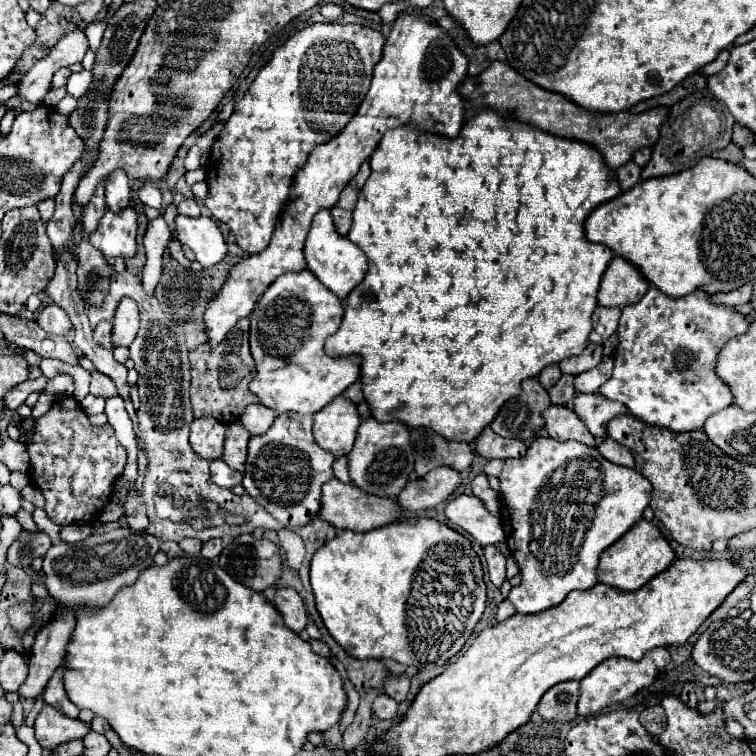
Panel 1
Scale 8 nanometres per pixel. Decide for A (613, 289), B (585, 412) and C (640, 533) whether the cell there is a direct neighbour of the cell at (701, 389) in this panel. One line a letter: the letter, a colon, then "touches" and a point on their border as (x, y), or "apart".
A: touches (637, 301)
B: touches (613, 400)
C: apart

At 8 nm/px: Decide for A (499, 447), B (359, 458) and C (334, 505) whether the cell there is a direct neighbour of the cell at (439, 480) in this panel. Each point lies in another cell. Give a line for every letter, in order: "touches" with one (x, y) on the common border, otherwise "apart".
A: apart
B: touches (402, 489)
C: touches (400, 505)

